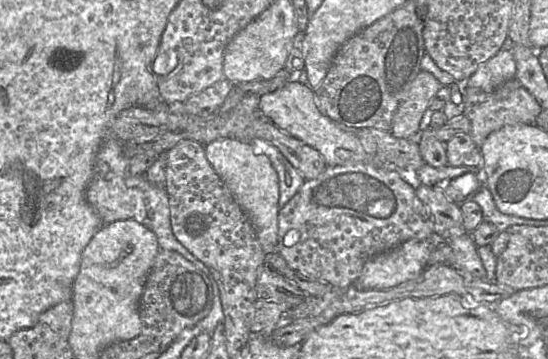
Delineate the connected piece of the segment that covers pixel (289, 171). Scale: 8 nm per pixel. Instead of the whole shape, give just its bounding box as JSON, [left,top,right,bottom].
[249,138,305,209]

